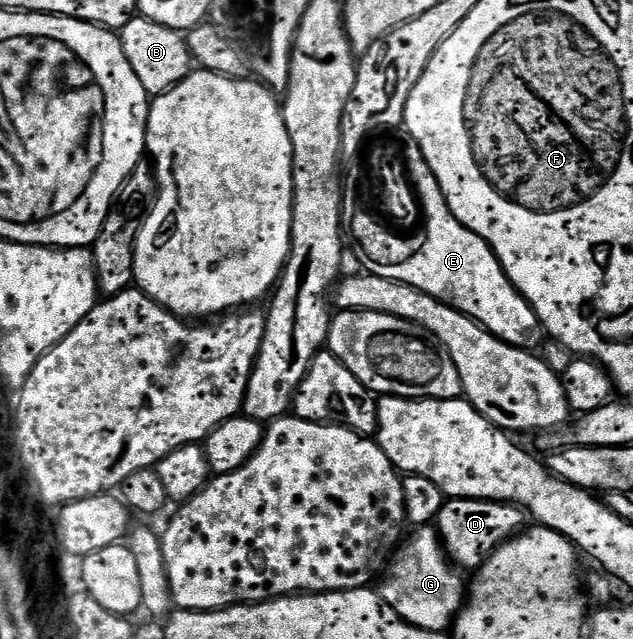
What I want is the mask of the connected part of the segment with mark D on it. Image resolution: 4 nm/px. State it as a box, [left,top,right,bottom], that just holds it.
[436,498,528,570]

